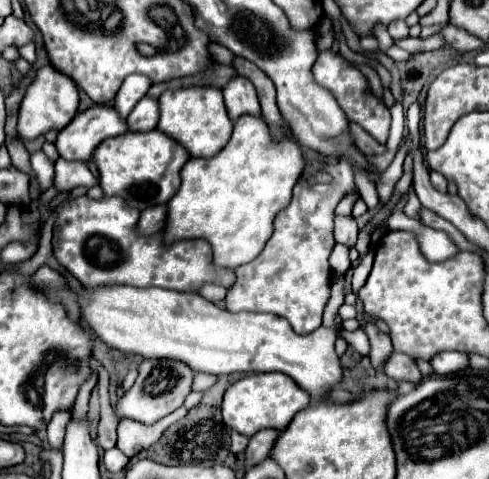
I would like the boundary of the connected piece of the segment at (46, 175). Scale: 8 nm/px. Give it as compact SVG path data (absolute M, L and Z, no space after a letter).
M36 152L30 158L30 166L34 172L34 178L38 182L38 190L44 192L52 186L52 176L54 176L54 164L44 156L44 152Z

